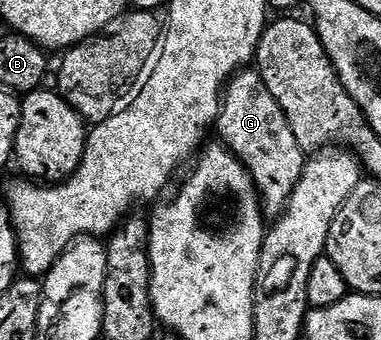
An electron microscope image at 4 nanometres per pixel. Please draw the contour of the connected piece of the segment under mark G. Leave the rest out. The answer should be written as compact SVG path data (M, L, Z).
M256 68L238 70L224 87L215 134L221 137L218 138L220 145L230 150L249 170L266 219L280 218L295 184L299 184L307 154L299 140L295 140L291 124L287 124L287 116L283 116L283 108L279 108L279 100L271 96Z

